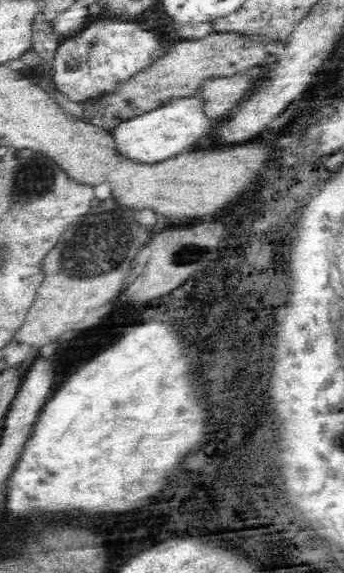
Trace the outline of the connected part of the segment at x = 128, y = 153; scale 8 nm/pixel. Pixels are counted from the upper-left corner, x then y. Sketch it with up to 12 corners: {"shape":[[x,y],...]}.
{"shape":[[201,96],[169,100],[111,131],[127,162],[198,150]]}

